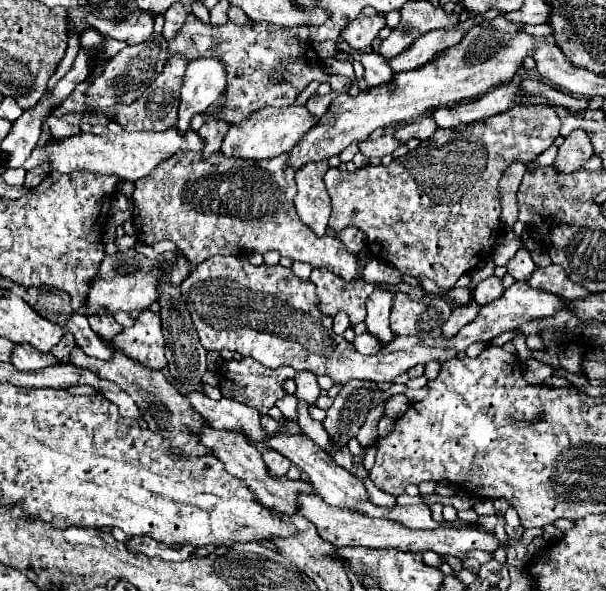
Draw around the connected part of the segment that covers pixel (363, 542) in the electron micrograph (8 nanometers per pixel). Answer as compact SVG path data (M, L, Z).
M299 493L297 495L297 515L303 515L309 519L319 535L329 541L335 547L347 547L347 545L359 545L359 547L369 547L369 549L401 549L401 551L435 551L439 555L455 555L459 559L465 559L465 553L471 549L481 549L493 553L499 547L499 541L495 533L481 533L471 527L463 529L449 529L449 527L439 527L439 529L403 529L401 525L395 525L393 521L381 521L381 519L371 519L363 517L361 513L347 511L347 509L331 509L317 493Z

